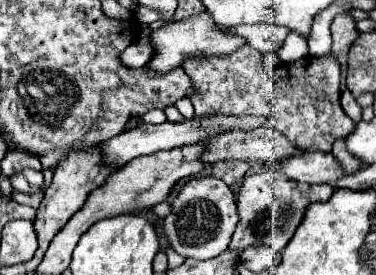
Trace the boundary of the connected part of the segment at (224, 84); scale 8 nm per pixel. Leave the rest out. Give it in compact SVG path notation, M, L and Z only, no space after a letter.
M242 46L228 56L216 56L210 60L190 60L184 64L184 72L192 82L192 94L188 96L194 104L194 120L224 114L224 116L262 116L268 120L270 128L282 132L296 148L306 150L320 150L330 152L332 142L338 138L348 136L354 130L354 122L344 114L340 106L340 62L332 54L324 56L306 56L296 62L288 62L288 68L282 64L266 70L262 66L264 54L252 50L250 46Z

